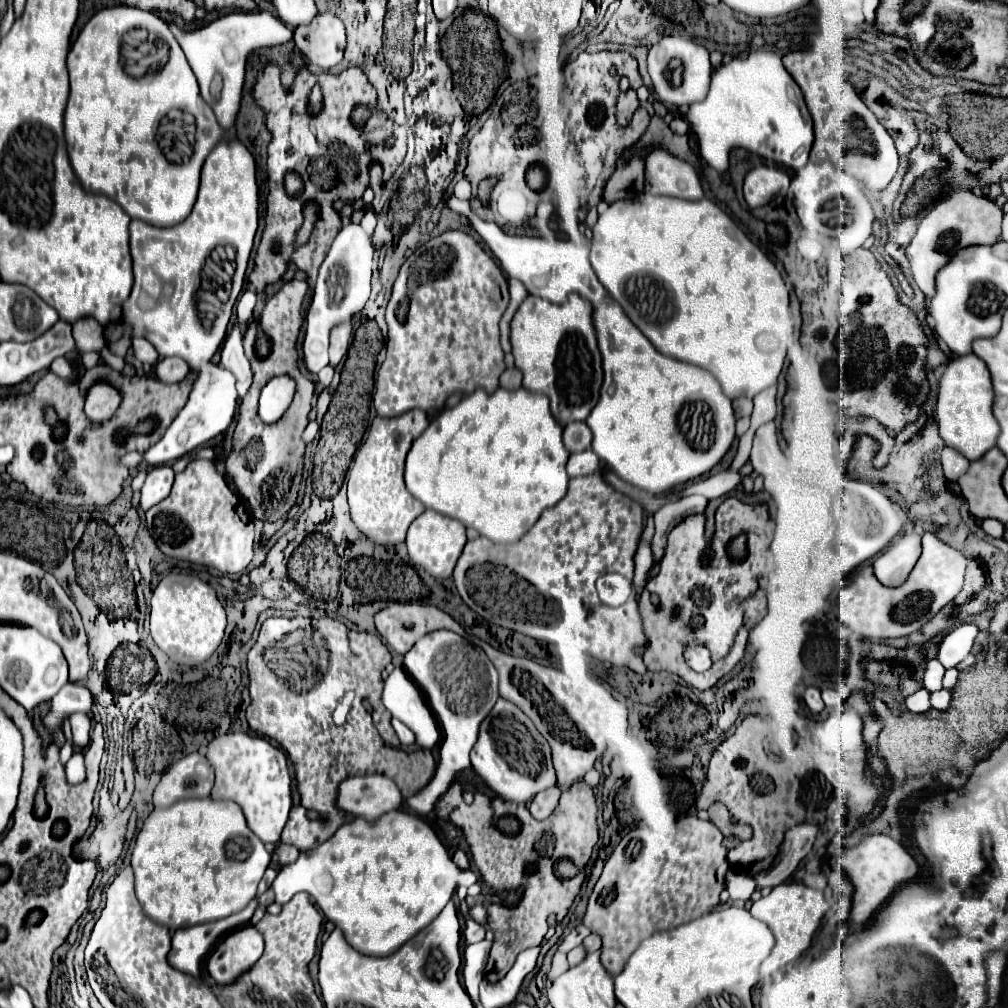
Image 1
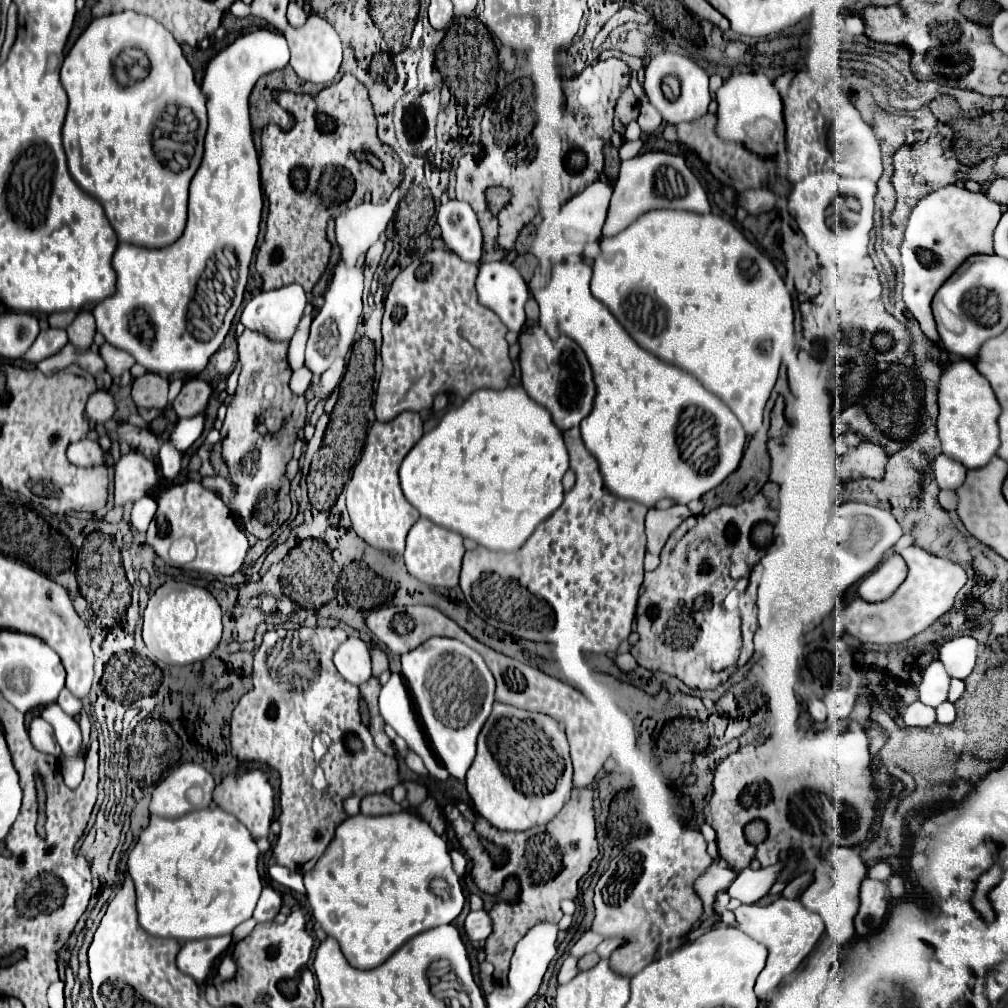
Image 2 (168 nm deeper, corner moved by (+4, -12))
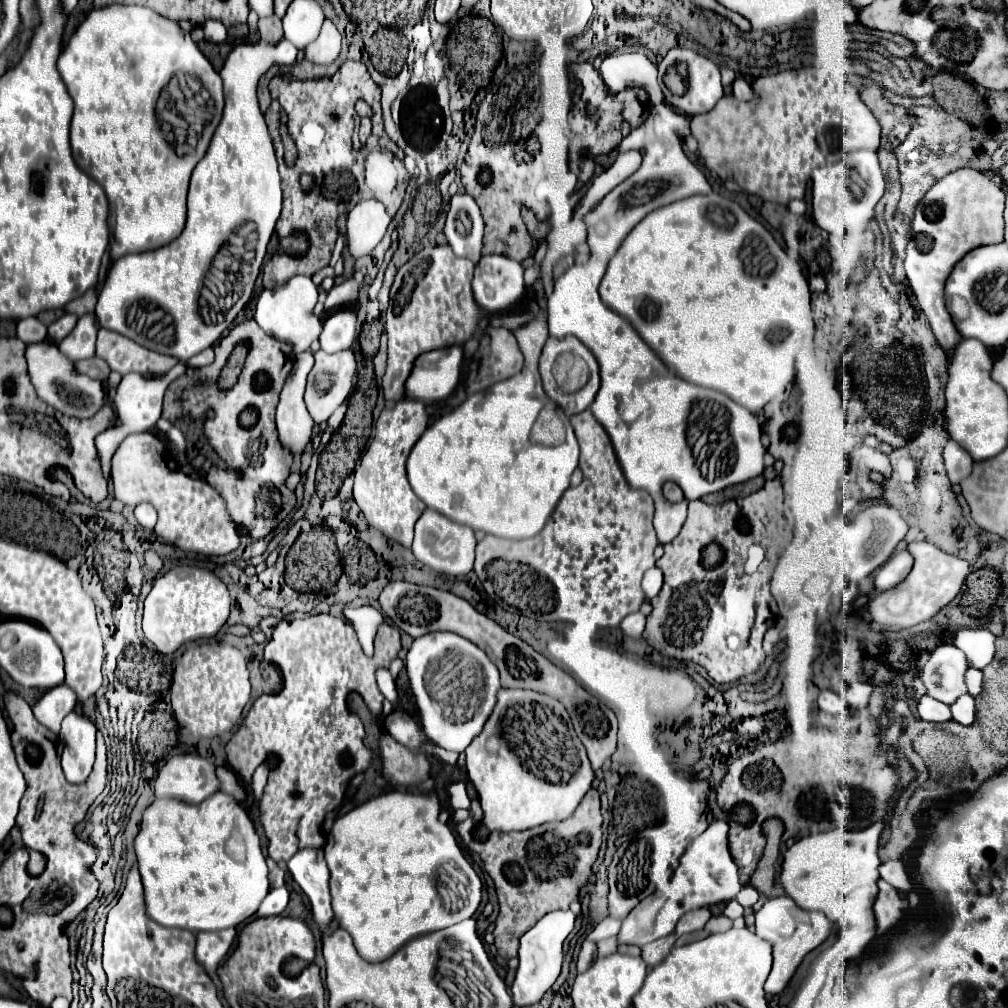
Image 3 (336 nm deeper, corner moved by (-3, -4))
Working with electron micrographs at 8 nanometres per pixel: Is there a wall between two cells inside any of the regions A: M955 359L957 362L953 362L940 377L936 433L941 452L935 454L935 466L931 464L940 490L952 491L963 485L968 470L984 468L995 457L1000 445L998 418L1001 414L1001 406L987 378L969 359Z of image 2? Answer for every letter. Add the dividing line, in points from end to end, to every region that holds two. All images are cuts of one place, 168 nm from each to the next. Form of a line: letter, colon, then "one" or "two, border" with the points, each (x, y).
A: two, border (941, 452), (958, 460), (968, 469)

